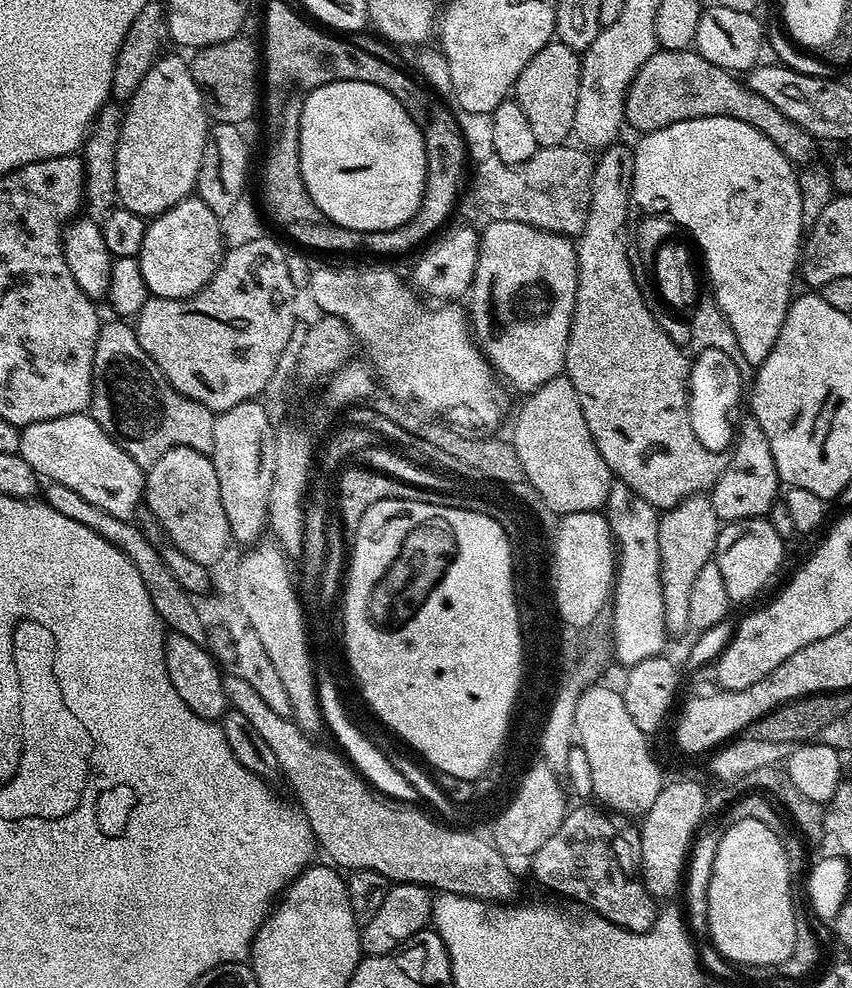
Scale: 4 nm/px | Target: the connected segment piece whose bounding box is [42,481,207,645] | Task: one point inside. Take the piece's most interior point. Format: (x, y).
(173, 604)

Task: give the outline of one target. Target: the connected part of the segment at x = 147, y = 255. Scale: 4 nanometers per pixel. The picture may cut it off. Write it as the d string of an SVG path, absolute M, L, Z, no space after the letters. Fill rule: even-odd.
M195 194L170 206L170 210L166 210L161 216L151 217L147 221L138 259L142 278L146 278L146 286L152 296L175 300L186 298L193 296L195 292L202 290L202 286L206 286L206 282L210 282L226 251L226 243L224 244L223 238L220 237L220 224L222 224L221 217L216 216L214 210L210 210L210 206L206 206L206 202L202 202Z

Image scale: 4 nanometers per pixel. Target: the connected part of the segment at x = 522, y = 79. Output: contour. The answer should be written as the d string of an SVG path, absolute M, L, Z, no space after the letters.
M553 42L542 46L542 50L538 50L534 58L530 58L526 70L522 70L522 74L516 80L514 98L518 106L522 106L522 110L525 111L536 143L541 148L553 148L569 143L573 135L581 59L581 53L570 50L570 46Z

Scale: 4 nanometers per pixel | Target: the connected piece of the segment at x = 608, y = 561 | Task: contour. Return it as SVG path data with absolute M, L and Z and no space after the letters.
M603 511L599 512L575 512L574 514L566 514L559 517L556 521L556 541L554 542L553 550L553 564L551 567L551 576L553 578L552 584L552 599L554 601L554 612L561 616L566 623L572 628L588 628L596 619L600 616L600 611L605 611L606 605L609 603L613 587L616 582L616 562L618 559L618 553L616 545L612 539L612 531L608 525L608 519L604 517Z

